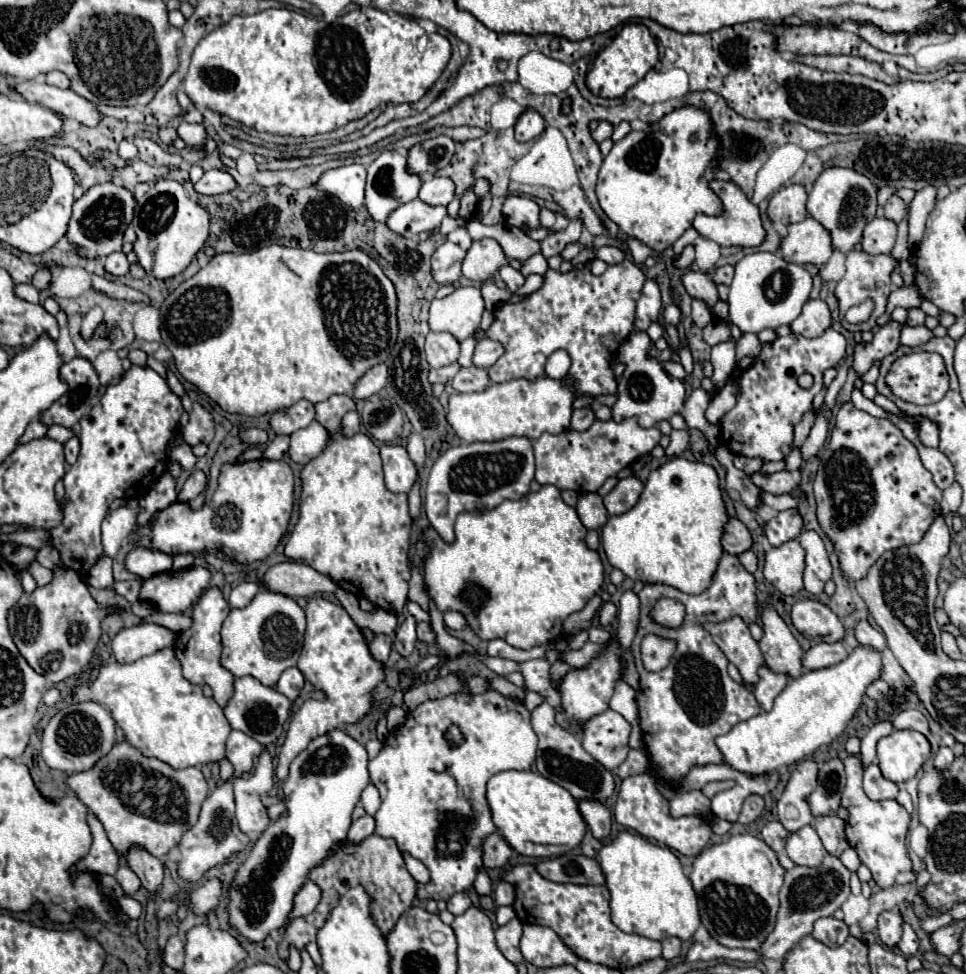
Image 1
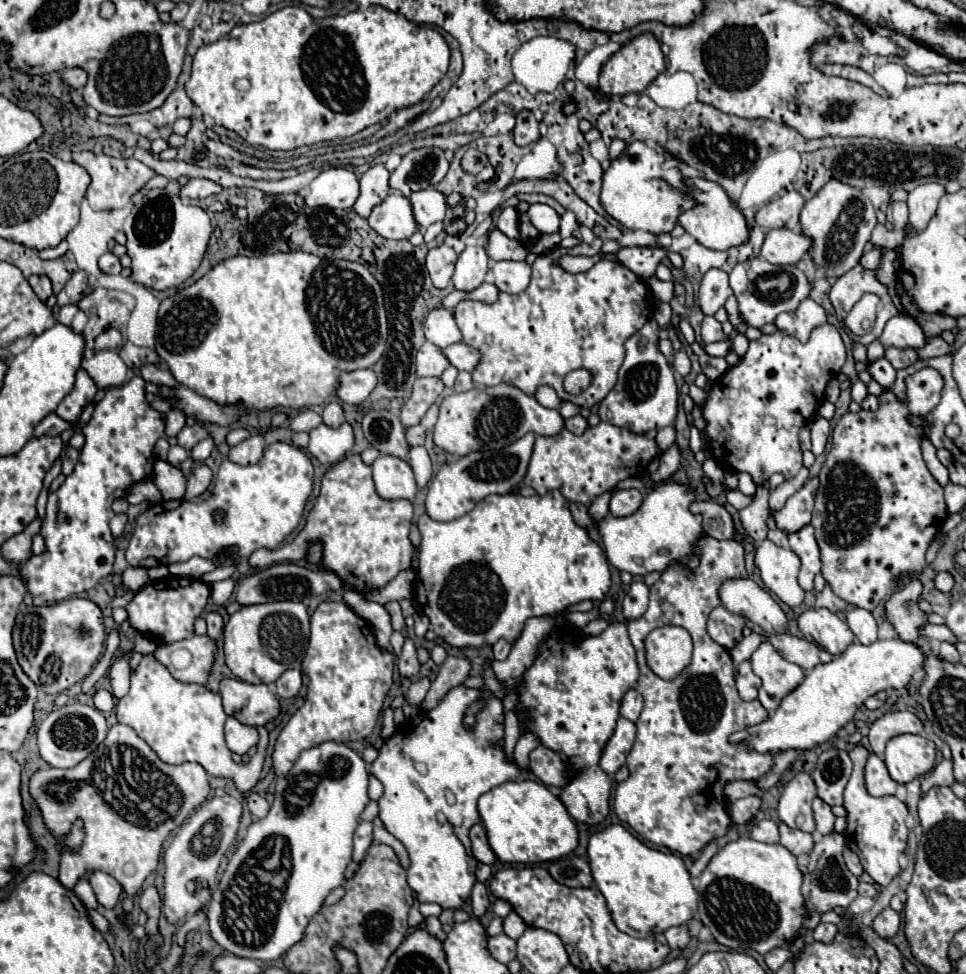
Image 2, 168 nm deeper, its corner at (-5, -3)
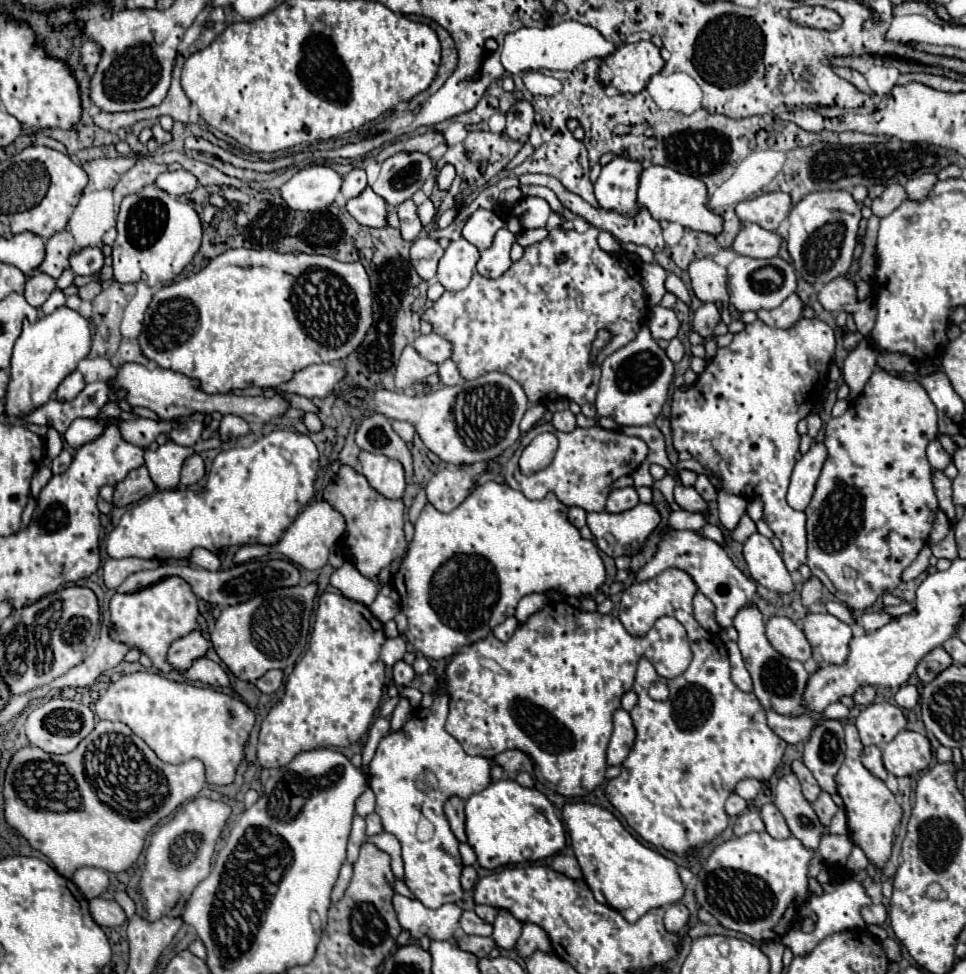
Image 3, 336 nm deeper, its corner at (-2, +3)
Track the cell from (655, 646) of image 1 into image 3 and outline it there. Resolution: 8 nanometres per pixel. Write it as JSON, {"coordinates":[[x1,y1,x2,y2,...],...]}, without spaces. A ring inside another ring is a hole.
{"coordinates":[[552,602,548,604,544,610,540,610,538,614,530,616,528,622,520,624,514,632,514,636,508,640,508,642,500,642,496,640,492,634,482,640,482,642,474,642,470,646,466,646,460,654,454,656,454,660,448,664,446,668,446,692,450,694,450,714,448,714,448,722,446,722,446,730,462,744,462,748,476,756,476,754,482,754,486,758,492,758,508,748,520,748,524,752,530,754,530,758,534,760,534,774,536,778,546,784,546,788,566,796,566,798,584,798,588,796,592,790,596,790,602,782,604,782,604,772,606,772,606,748,608,748,608,740,610,740,610,734,612,734,612,714,620,708,620,696,630,690,632,682,634,682,634,674,636,674,636,662,640,656,646,656,646,658,652,658,652,666,656,668,656,672,660,672,660,676,664,678,676,678,680,676,688,666,690,666,690,660,692,660,692,652,690,652,690,644,688,644,688,638,686,638,686,630,684,626,676,620,676,618,668,618,668,616,662,616,658,618,658,622,652,626,652,630,644,636,644,638,634,638,630,636,622,622,618,618,614,618,612,614,598,614,598,612,582,612,578,608,572,608,570,604,566,602]]}

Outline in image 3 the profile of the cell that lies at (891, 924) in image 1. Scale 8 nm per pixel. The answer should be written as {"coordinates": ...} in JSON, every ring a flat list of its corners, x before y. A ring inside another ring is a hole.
{"coordinates":[[870,904,870,906,862,908,862,918,866,920,866,924,882,926,886,916,888,916,888,908,884,904]]}

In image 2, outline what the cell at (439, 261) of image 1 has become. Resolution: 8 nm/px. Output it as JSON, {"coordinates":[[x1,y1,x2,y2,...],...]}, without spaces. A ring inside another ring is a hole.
{"coordinates":[[439,244,433,246,425,256,425,268,435,288,447,288,453,276,453,264,457,262,457,254,453,248]]}

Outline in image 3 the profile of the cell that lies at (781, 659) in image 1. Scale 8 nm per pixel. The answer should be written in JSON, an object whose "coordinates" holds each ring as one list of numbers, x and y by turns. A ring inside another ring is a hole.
{"coordinates":[[664,530,664,540,658,542,658,554,640,572,636,572,634,582,646,582,646,580,658,576,666,568,680,568,680,570,688,572,694,578,698,590,714,602,716,620,718,620,722,630,732,624,734,614,738,614,738,610,742,610,742,606,752,606,756,596,758,596,756,582,752,582,748,576,744,576,734,566,734,562,728,558,724,548,718,546,716,542,712,542,712,540,700,538,692,530,670,532,670,534]]}

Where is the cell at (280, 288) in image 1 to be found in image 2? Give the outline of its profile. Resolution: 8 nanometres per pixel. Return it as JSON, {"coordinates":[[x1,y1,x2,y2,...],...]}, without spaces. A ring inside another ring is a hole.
{"coordinates":[[287,252,287,254,265,254,259,258,247,258,247,256,233,256,223,262,219,262,215,268,211,268,201,280,197,280,193,286,183,288,175,296,169,296,161,302,159,308,159,332,155,350,161,356,163,362,167,362,169,372,177,380,177,384,193,388,195,392,201,392,201,396,209,396,211,400,217,400,217,404,235,404,245,402,245,406,251,410,265,410,275,406,285,406,289,410,301,410,315,404,323,404,331,392,337,390,337,376,339,372,349,372,357,368,369,368,373,366,385,350,387,340,387,316,383,308,383,290,379,282,373,278,369,268,365,268,359,262,347,262,347,260,321,260,307,252]]}

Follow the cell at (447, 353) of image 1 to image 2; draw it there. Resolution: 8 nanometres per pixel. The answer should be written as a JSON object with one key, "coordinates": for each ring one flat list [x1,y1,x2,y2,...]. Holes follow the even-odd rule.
{"coordinates":[[425,342,415,356,417,376,441,376,447,366,449,366,449,360,445,360,445,356,441,356,441,350,429,342]]}

